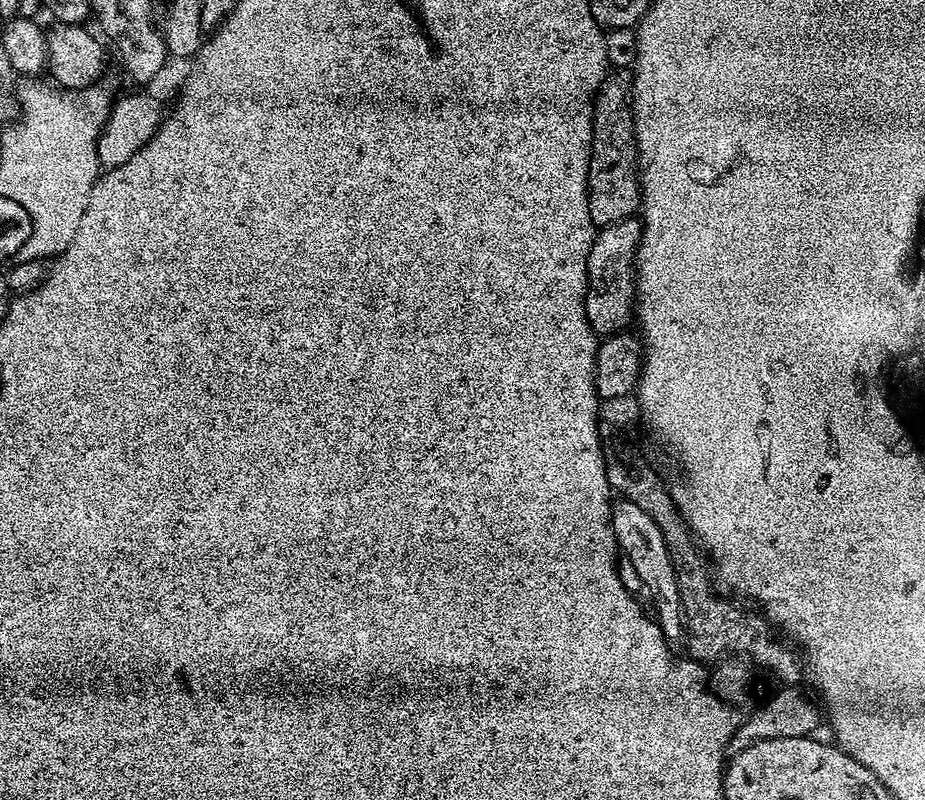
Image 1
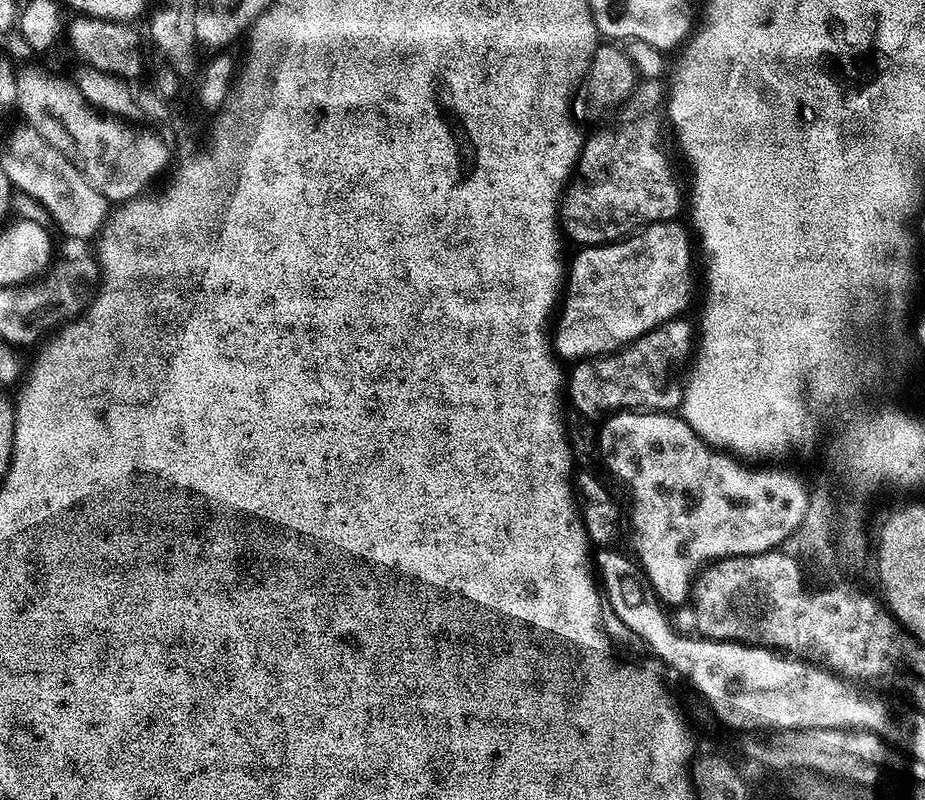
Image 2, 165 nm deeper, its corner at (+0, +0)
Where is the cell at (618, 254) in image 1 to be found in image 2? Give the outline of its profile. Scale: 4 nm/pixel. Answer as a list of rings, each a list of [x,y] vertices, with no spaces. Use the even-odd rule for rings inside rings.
[[[665,222],[663,224],[649,224],[647,226],[641,227],[639,230],[637,230],[621,239],[613,240],[607,244],[590,244],[590,245],[581,247],[579,249],[579,251],[577,251],[580,253],[578,253],[577,256],[573,258],[572,269],[570,269],[568,272],[568,289],[566,289],[566,287],[565,287],[562,292],[562,297],[564,296],[564,305],[562,305],[562,306],[561,306],[561,304],[559,305],[558,311],[560,310],[560,317],[558,317],[557,320],[555,317],[554,327],[551,329],[551,332],[550,332],[550,347],[553,351],[553,353],[555,353],[555,355],[557,357],[559,357],[559,359],[561,361],[568,360],[567,362],[575,362],[578,360],[586,360],[593,356],[607,356],[609,352],[619,352],[620,349],[622,349],[626,345],[628,345],[630,343],[630,341],[637,340],[639,336],[641,336],[642,334],[646,334],[650,330],[654,330],[657,326],[659,326],[659,324],[665,324],[667,320],[675,320],[681,314],[687,313],[684,311],[687,310],[688,303],[690,303],[692,300],[692,244],[693,244],[693,248],[694,248],[694,240],[693,240],[693,237],[692,237],[692,240],[690,237],[688,237],[689,229],[687,227],[685,227],[685,228],[686,229],[684,229],[683,226],[680,225],[680,222]]]

